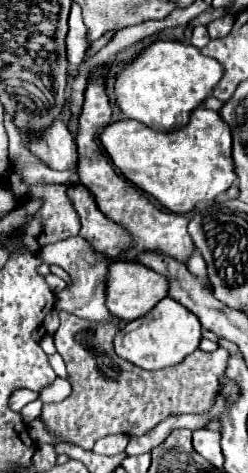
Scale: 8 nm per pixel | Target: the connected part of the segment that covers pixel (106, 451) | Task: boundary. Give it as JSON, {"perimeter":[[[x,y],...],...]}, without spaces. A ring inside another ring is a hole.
{"perimeter":[[[107,435],[103,439],[99,439],[93,447],[93,453],[99,453],[99,455],[119,455],[125,451],[129,439],[125,435]]]}

